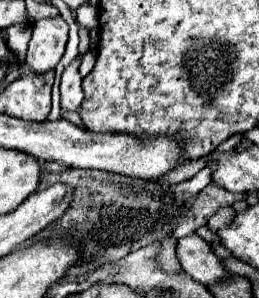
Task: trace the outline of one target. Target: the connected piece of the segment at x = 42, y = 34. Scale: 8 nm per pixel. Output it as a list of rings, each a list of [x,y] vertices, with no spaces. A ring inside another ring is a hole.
[[[61,16],[35,22],[27,48],[27,66],[37,74],[53,70],[65,52],[67,32],[69,26]]]

